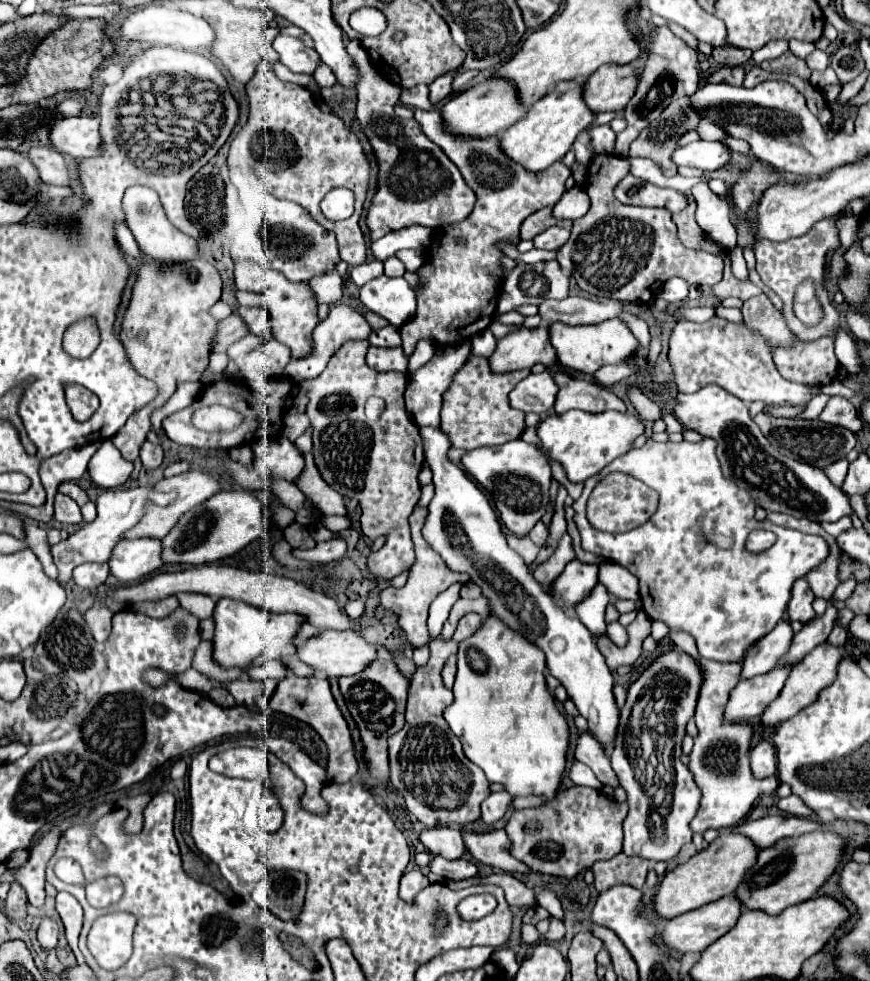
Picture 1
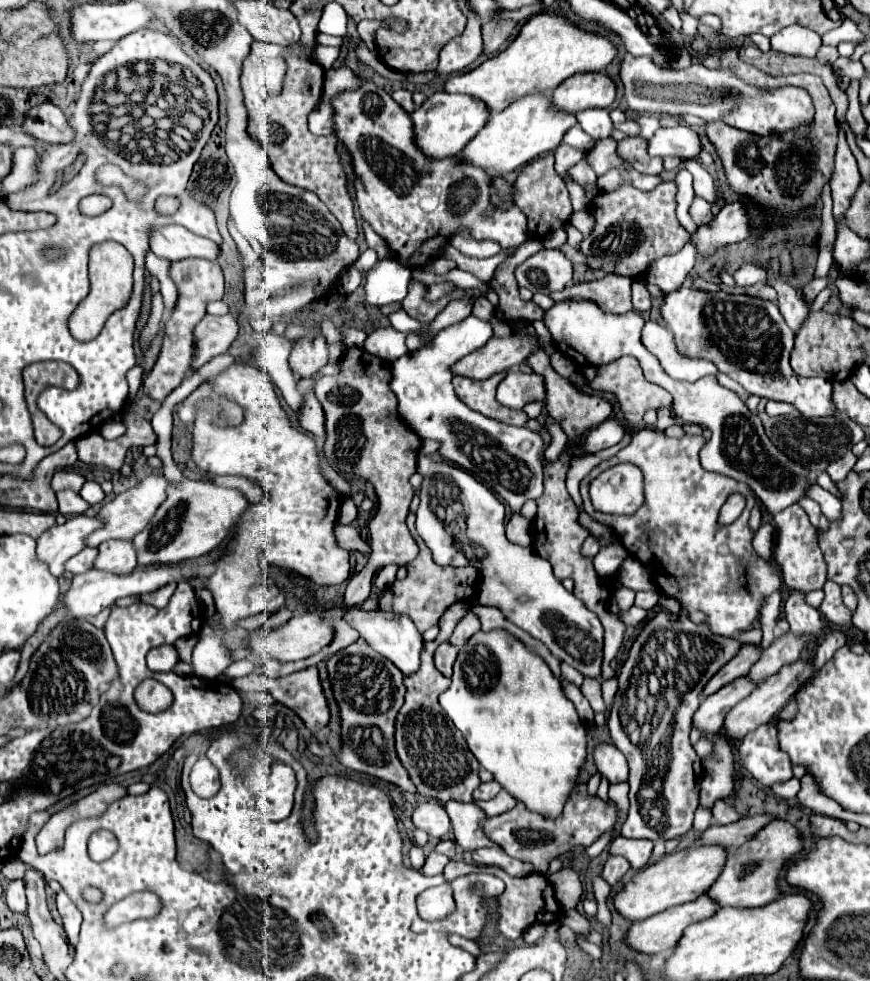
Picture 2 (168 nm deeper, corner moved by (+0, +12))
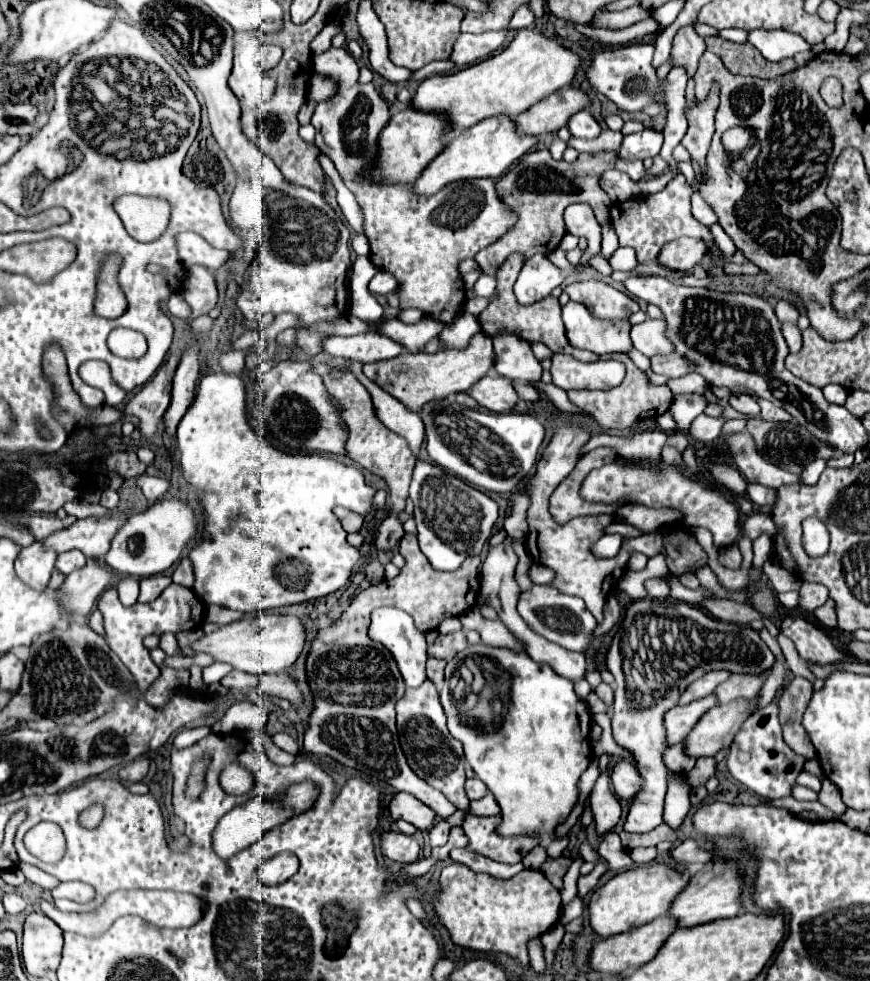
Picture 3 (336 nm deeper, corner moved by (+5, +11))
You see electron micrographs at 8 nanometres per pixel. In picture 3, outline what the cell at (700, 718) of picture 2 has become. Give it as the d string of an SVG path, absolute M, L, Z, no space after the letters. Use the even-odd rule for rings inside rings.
M709 694L709 696L705 696L693 704L671 708L665 714L665 728L667 728L669 744L673 746L677 742L683 742L687 738L687 734L695 728L697 720L701 720L701 716L705 712L709 712L715 704L717 704L717 698L713 694Z

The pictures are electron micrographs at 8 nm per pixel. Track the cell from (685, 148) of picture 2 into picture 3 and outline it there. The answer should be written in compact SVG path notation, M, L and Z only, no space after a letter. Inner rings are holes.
M645 128L643 132L637 134L627 134L623 138L623 144L619 148L619 156L623 160L645 160L645 158L655 158L663 146L663 134Z

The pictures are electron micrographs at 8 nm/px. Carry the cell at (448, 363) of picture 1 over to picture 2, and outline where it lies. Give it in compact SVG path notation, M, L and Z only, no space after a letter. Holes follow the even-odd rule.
M468 315L466 319L462 319L460 323L454 323L442 331L438 331L432 341L416 351L416 353L408 353L404 357L400 357L398 361L392 363L392 377L390 377L390 389L398 399L398 413L400 417L422 437L422 439L432 439L440 445L438 453L462 467L464 471L470 471L476 479L480 479L488 489L492 489L500 499L504 499L510 509L512 509L512 517L506 525L506 537L512 539L512 543L522 545L522 547L530 547L532 545L532 521L524 519L518 515L520 507L524 505L526 499L538 499L542 495L542 451L544 451L544 441L538 433L532 433L526 427L516 427L516 425L506 425L500 423L496 419L490 419L486 415L480 415L478 411L466 407L454 393L452 389L452 373L450 367L452 363L456 363L458 359L462 359L464 355L480 349L486 345L486 341L492 337L492 329L490 329L490 321L482 321L476 315Z

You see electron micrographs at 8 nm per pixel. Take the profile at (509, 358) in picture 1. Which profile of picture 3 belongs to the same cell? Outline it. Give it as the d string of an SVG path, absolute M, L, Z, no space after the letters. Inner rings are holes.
M479 332L473 336L467 350L453 350L453 352L435 352L435 354L409 354L401 352L391 360L381 360L373 364L363 364L363 374L377 382L385 392L399 398L405 406L419 412L421 404L433 398L445 398L449 394L457 394L469 390L477 384L491 368L495 366L495 350L491 348L491 338Z

